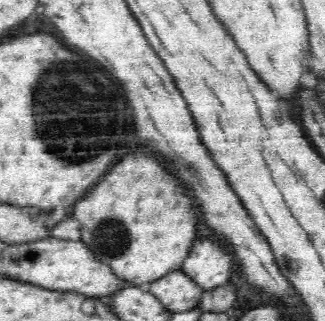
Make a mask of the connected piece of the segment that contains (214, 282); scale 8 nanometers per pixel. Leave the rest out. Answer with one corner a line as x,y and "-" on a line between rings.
196,238
180,271
203,292
209,292
231,278
231,258
213,239

